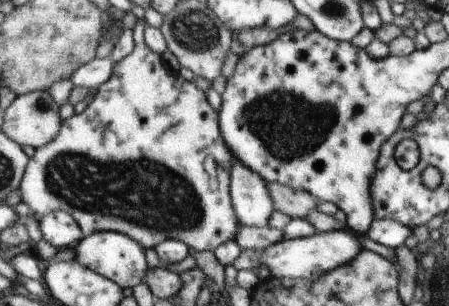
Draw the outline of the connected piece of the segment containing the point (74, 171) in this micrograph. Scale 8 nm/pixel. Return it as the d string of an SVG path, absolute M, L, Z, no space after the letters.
M145 18L137 19L131 32L135 39L135 49L131 55L124 57L115 64L115 71L107 83L103 83L97 90L93 101L83 113L76 113L73 117L63 121L60 135L55 141L44 145L43 148L35 149L30 158L29 167L21 182L21 197L23 203L33 213L33 216L40 221L55 211L67 211L81 226L85 236L91 236L97 232L117 232L135 239L147 249L154 249L162 241L173 238L184 241L192 250L202 252L205 250L215 251L221 243L235 240L237 229L242 225L238 221L237 212L233 205L232 198L232 174L233 162L236 158L229 146L225 143L224 134L220 129L220 114L215 107L209 103L208 95L197 87L197 83L185 80L179 73L170 71L163 59L163 55L153 51L145 41L145 29L148 22Z

